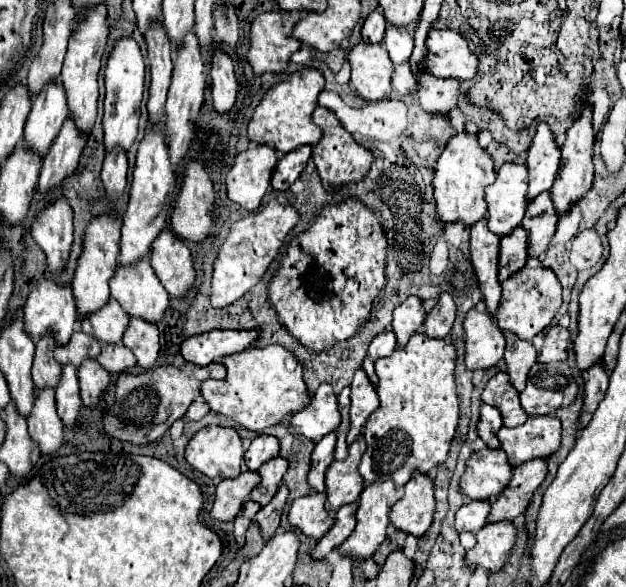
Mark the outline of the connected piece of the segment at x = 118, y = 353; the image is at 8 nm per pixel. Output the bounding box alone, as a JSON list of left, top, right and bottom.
[98,343,136,373]

